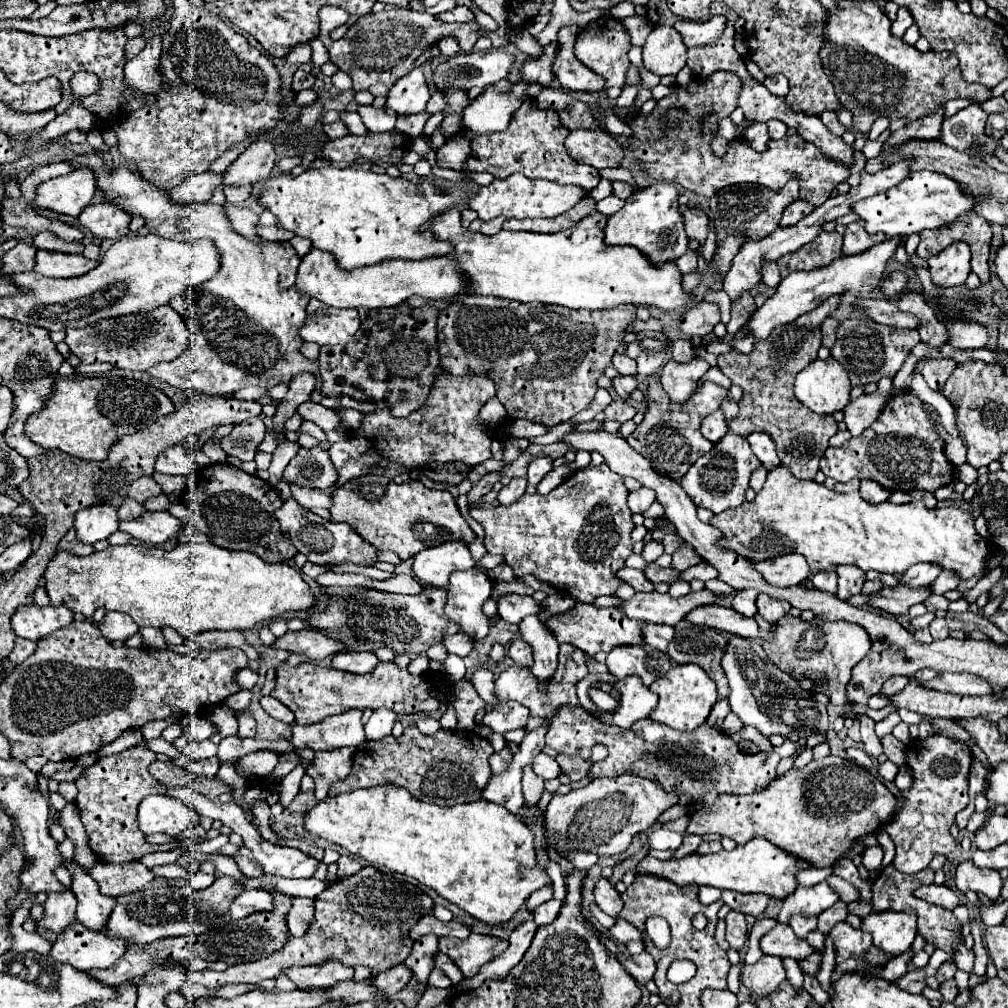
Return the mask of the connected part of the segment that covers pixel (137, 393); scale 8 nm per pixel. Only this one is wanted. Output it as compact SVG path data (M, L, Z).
M118 376L62 378L54 382L50 394L54 396L46 400L46 406L26 420L24 432L44 450L58 448L82 460L104 460L110 446L116 444L118 438L134 434L156 422L160 416L174 412L174 404L160 390L138 380Z

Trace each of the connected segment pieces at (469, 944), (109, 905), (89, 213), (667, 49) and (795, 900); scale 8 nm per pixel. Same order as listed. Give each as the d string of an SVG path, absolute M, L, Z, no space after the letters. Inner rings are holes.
M470 934L466 940L440 938L440 952L448 954L458 964L464 978L472 978L482 964L496 958L506 946L506 940L482 934Z
M70 862L68 870L72 874L70 890L78 898L76 922L86 926L88 930L104 932L106 922L108 922L108 918L116 906L116 898L102 896L98 890L98 884L76 862Z
M90 204L78 216L78 222L96 238L102 240L104 238L118 240L126 236L130 232L128 230L130 220L132 220L130 214L126 214L114 204Z
M654 26L642 46L644 68L656 76L678 74L686 66L686 46L672 26Z
M814 884L814 886L798 886L798 890L784 900L776 922L786 924L792 914L802 914L802 916L818 916L830 906L838 902L838 894L826 884Z

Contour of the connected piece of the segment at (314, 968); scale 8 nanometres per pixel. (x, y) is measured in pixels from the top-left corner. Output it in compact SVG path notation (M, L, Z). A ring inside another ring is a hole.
M326 960L322 964L312 964L312 966L296 966L288 968L286 976L300 988L300 990L330 990L336 984L344 980L352 980L354 968L340 964L338 960Z

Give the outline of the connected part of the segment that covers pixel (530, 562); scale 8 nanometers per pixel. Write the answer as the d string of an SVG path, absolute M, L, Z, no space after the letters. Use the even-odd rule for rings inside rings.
M602 464L600 468L588 466L578 470L566 482L562 482L562 486L546 496L524 494L510 506L470 508L470 516L484 526L484 546L488 554L502 556L518 578L532 574L534 578L550 582L554 588L570 594L578 602L590 604L596 596L610 596L612 592L616 592L622 582L618 582L614 574L624 568L624 560L632 554L630 532L634 524L632 512L626 506L626 494L628 490L624 486L624 478Z

